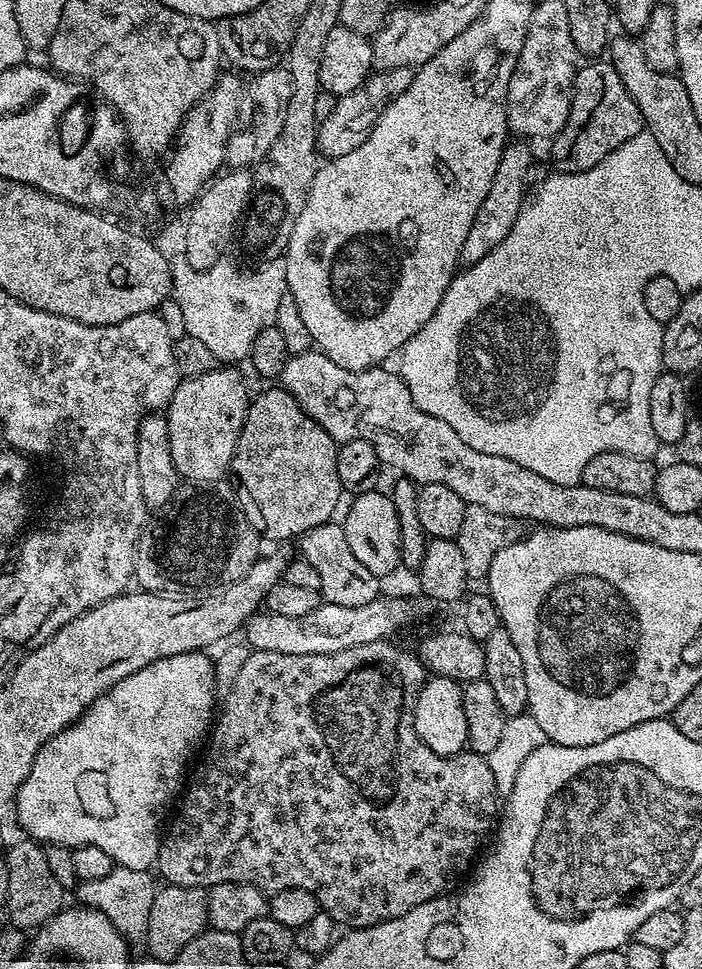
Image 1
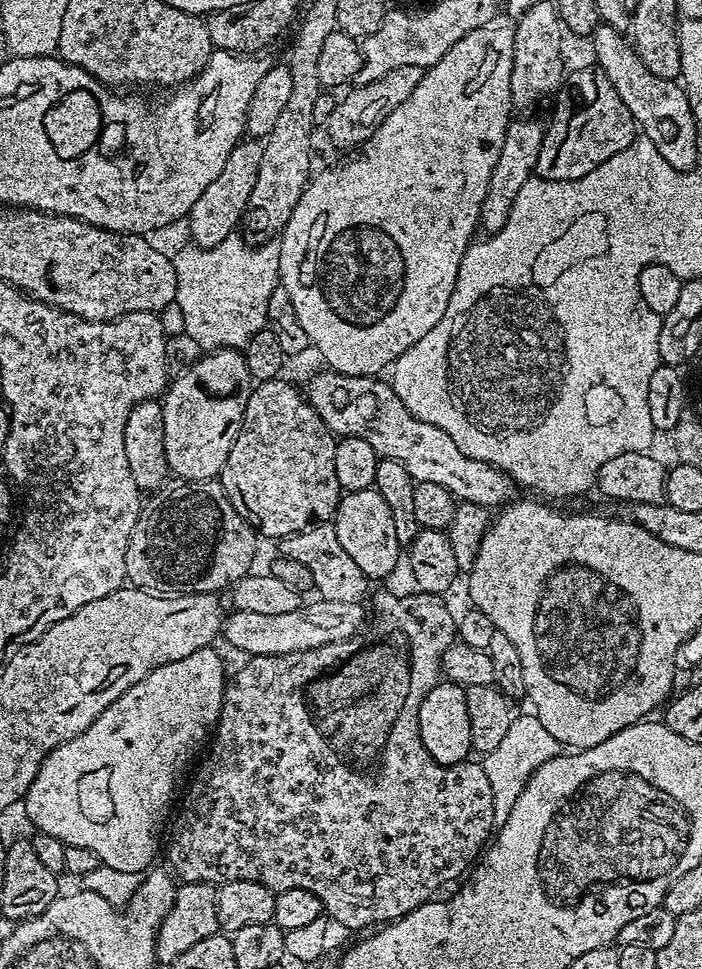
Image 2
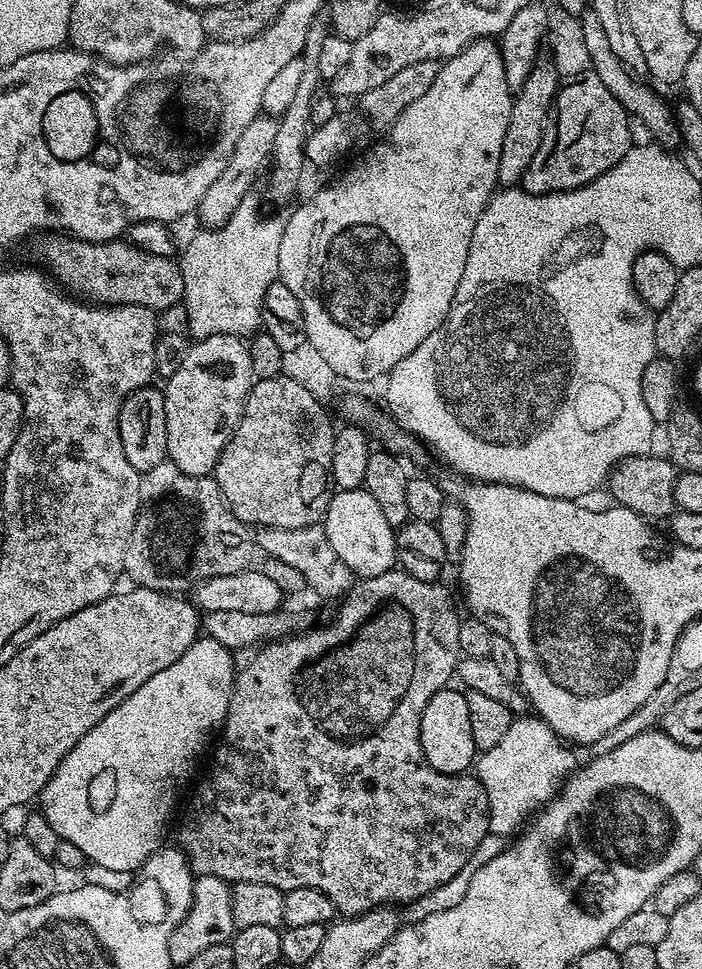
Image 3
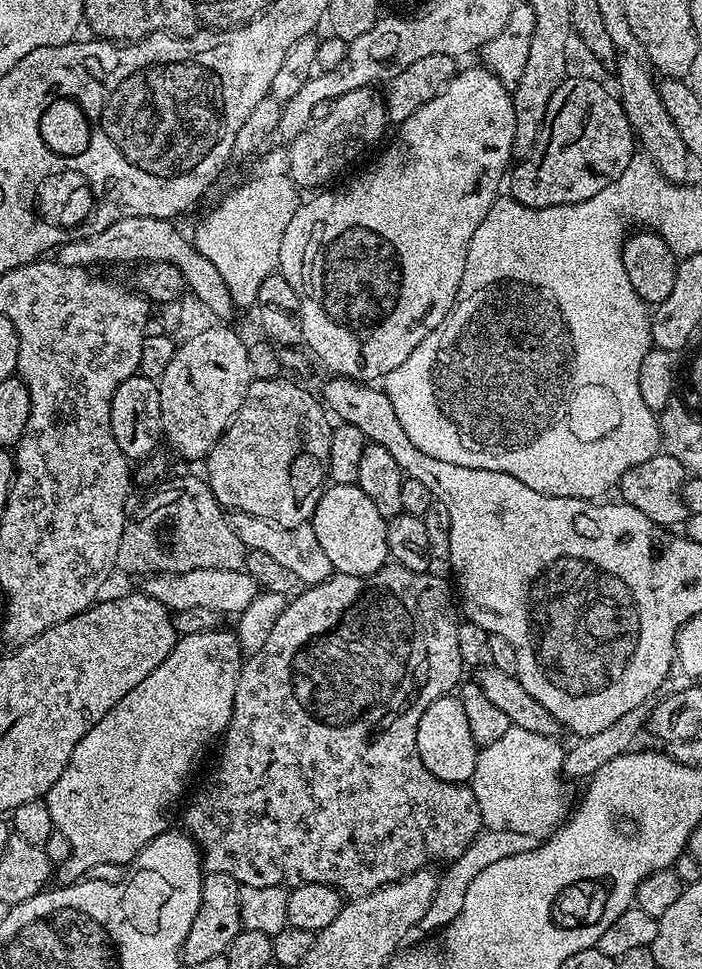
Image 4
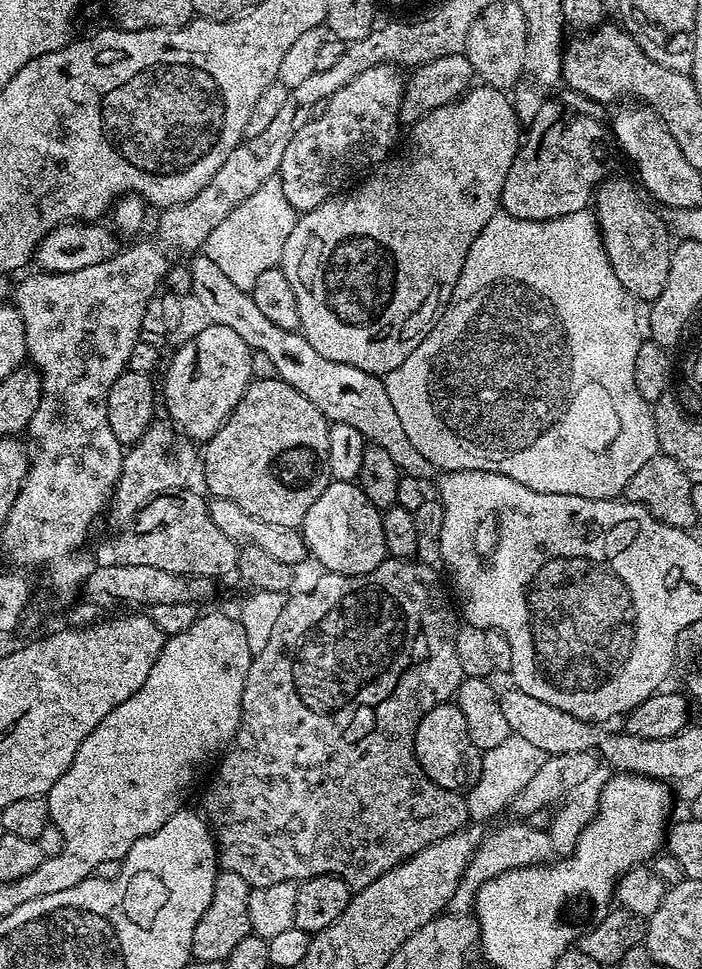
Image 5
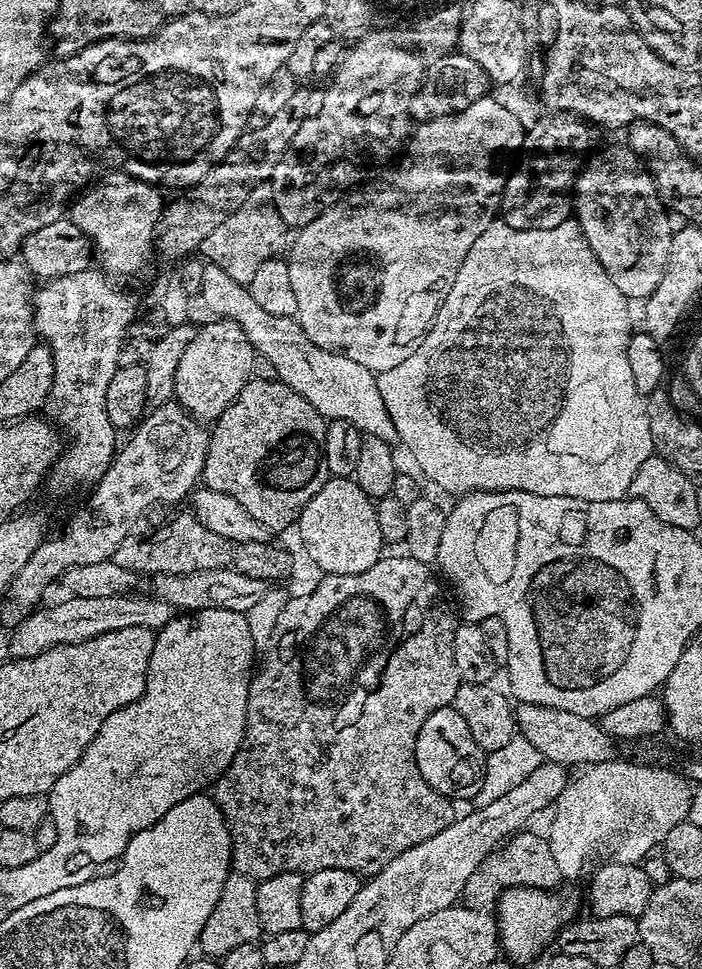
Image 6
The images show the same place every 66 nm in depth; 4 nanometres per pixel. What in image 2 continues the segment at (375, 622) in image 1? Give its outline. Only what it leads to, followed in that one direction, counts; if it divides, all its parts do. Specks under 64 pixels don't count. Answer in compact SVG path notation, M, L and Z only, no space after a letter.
M313 599L314 602L303 603L298 610L283 614L261 614L254 611L231 611L226 617L222 629L223 639L229 647L250 652L252 656L280 656L282 653L296 653L302 650L317 649L318 646L332 645L334 642L349 640L361 631L366 624L368 612L363 603L331 601L330 599Z

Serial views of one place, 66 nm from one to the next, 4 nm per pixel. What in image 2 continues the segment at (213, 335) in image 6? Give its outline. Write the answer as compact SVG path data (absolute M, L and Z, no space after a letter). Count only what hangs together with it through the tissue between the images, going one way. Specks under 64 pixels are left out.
M218 348L201 355L177 376L180 377L169 383L162 396L168 471L181 480L217 479L222 466L226 466L226 458L230 458L230 446L234 446L234 438L238 438L238 430L246 414L246 402L254 387L250 370L247 369L247 358L243 351L235 348Z

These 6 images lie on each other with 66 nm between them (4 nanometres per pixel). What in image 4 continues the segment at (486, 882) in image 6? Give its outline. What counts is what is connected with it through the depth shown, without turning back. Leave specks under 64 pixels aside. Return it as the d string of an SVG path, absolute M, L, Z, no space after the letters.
M487 830L481 831L479 835L472 840L466 851L459 856L458 859L451 861L449 868L444 874L437 879L436 897L434 902L430 902L430 910L426 910L426 914L418 923L416 923L415 931L432 932L447 927L449 922L461 913L465 906L466 891L469 890L471 882L474 878L486 870L488 866L494 865L496 862L502 861L503 858L513 857L514 854L522 854L529 852L536 845L536 838L524 832L513 832L509 830Z

